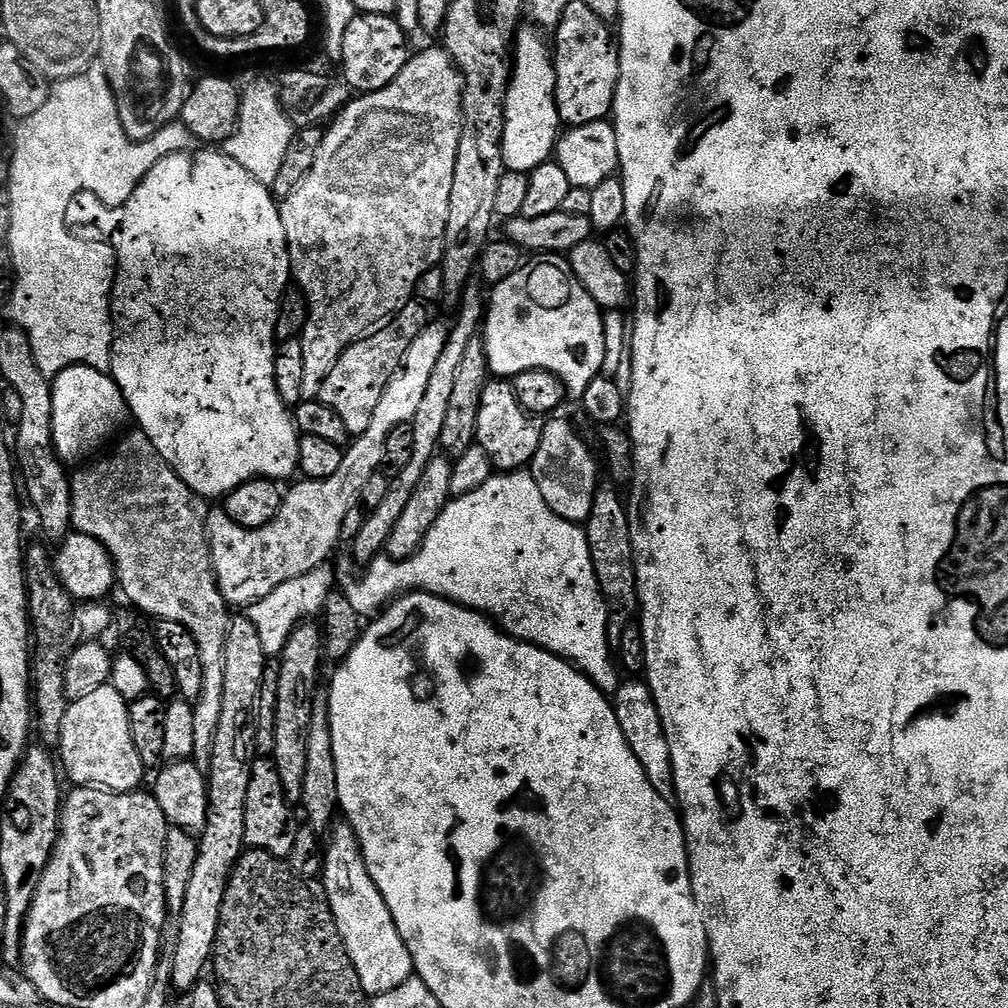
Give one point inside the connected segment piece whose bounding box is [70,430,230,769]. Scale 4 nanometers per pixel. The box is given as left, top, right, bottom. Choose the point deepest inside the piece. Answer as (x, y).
(155, 528)

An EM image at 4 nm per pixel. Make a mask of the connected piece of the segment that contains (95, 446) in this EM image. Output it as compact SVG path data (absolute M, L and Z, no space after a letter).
M75 364L58 373L51 381L51 386L54 402L52 437L56 455L65 465L75 465L76 459L87 461L91 452L98 451L124 423L129 423L126 398L109 373Z

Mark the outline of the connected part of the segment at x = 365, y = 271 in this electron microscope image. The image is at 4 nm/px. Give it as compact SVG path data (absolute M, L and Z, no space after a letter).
M443 47L428 48L425 52L409 55L406 66L386 86L377 92L365 92L348 101L348 104L327 125L328 133L315 145L315 156L310 172L302 178L302 182L294 188L294 192L279 201L282 230L286 230L288 253L292 263L291 279L308 299L308 317L304 332L298 337L302 342L304 355L304 381L302 394L305 400L317 399L320 395L320 383L334 370L334 362L342 358L342 354L355 340L373 331L381 322L396 315L396 311L413 299L418 278L426 274L428 268L435 268L444 253L446 238L446 217L450 214L450 190L454 187L454 162L458 162L458 142L462 142L462 126L464 125L464 78L456 66L452 56Z

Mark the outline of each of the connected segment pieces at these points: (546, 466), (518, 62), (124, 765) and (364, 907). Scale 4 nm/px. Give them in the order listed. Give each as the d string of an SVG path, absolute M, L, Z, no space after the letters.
M560 418L549 419L543 425L540 445L532 459L530 471L534 482L538 482L538 490L542 490L542 498L546 498L546 506L550 506L554 514L567 520L584 522L590 514L590 506L594 506L594 494L598 487L598 460L592 457L583 438L566 421L556 419Z
M521 27L514 37L508 93L504 99L502 154L507 171L530 174L538 166L553 159L562 125L556 109L556 66L553 53L549 45L548 48L544 45L540 37L543 35L535 27L527 27Z
M111 683L86 694L86 698L69 703L62 722L58 760L63 775L67 779L69 776L73 785L106 788L110 792L134 792L143 785L140 783L144 780L146 769L142 758L138 758L138 750L134 750L128 706L129 701L124 700Z
M340 822L331 829L328 838L323 849L322 883L328 892L334 922L350 954L350 962L354 970L358 970L362 990L370 998L398 990L402 982L413 979L412 955L406 942L402 942L402 934L398 934L398 926L390 914L390 906L386 906L386 898L382 898L374 878L370 878L370 870L366 870L364 851L360 848L356 832L351 824Z

